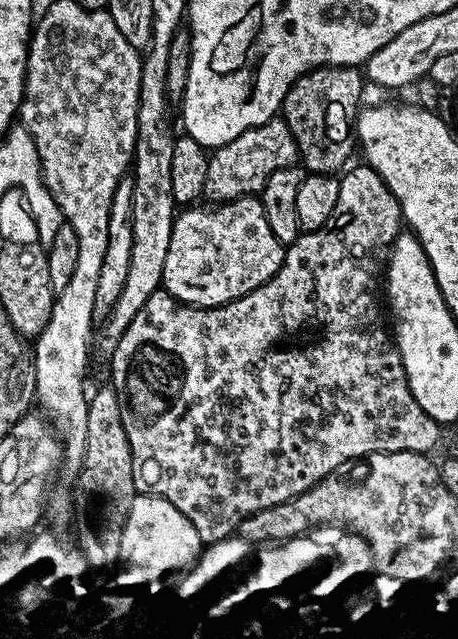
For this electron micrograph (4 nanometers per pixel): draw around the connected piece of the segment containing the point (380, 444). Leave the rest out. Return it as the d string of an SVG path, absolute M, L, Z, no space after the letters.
M365 164L353 166L338 178L340 196L336 199L336 208L332 208L332 216L328 216L320 228L299 233L298 239L285 247L281 268L263 286L257 286L242 298L225 302L223 306L188 306L165 292L148 296L148 304L136 312L132 324L128 324L124 336L120 336L116 348L109 355L109 381L113 385L120 406L120 420L128 438L135 491L158 494L168 500L172 508L180 508L203 543L221 542L223 538L231 537L248 516L300 496L320 480L331 477L337 466L353 458L366 460L371 454L391 454L401 450L429 455L430 449L438 442L440 424L432 420L420 404L416 404L406 383L400 352L387 323L386 326L382 323L383 307L382 310L378 307L378 298L374 295L377 290L379 293L390 247L404 226L402 209L396 196L373 168Z

